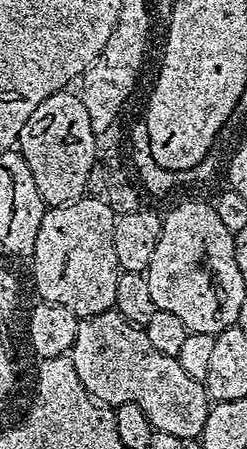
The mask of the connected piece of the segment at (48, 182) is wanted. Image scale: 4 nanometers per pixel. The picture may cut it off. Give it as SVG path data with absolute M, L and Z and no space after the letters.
M67 94L50 95L45 101L41 101L41 105L33 109L29 121L25 121L17 144L18 154L23 164L29 169L33 185L37 187L37 193L43 198L44 204L51 209L78 204L84 198L86 182L93 178L94 171L91 170L96 170L97 167L95 154L97 137L89 125L89 113L85 113L85 105L78 94Z

